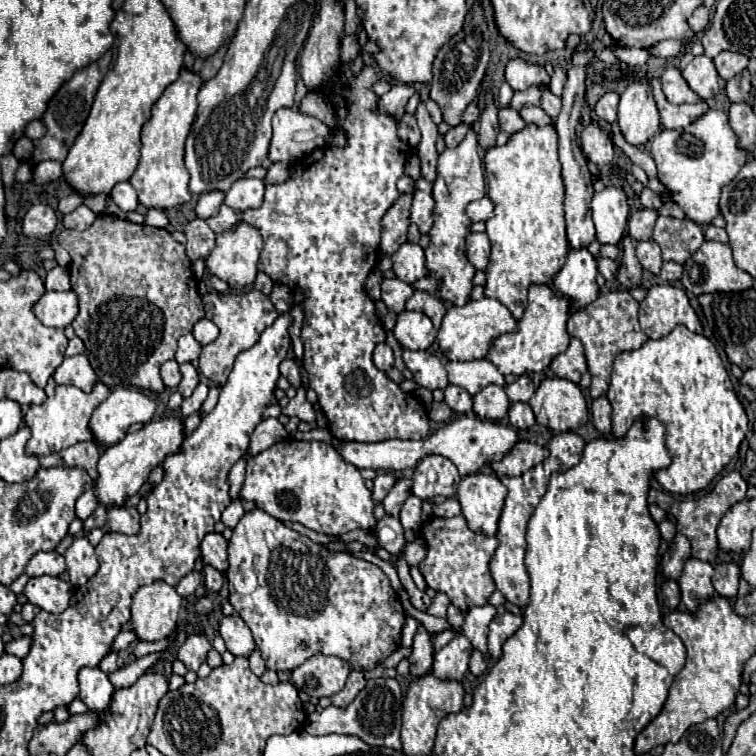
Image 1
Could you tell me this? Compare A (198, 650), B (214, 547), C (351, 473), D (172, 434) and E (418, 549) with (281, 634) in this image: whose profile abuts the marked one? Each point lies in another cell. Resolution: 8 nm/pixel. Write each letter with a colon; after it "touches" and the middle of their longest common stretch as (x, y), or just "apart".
A: apart
B: touches (227, 556)
C: touches (269, 514)
D: apart
E: apart

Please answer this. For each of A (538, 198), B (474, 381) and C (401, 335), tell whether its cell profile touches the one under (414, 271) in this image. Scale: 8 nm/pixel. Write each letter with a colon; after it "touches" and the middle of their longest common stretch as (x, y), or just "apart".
A: apart
B: apart
C: apart

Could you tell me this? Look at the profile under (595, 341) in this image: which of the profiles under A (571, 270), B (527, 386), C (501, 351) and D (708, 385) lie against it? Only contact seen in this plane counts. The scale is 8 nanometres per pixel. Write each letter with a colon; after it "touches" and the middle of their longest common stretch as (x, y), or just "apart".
A: touches (586, 306)
B: apart
C: touches (566, 326)
D: touches (614, 360)

